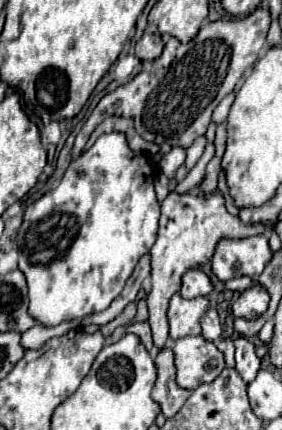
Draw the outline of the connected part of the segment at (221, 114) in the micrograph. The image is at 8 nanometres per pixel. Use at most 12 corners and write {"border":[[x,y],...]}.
{"border":[[235,92],[221,100],[213,112],[213,122],[227,122]]}

